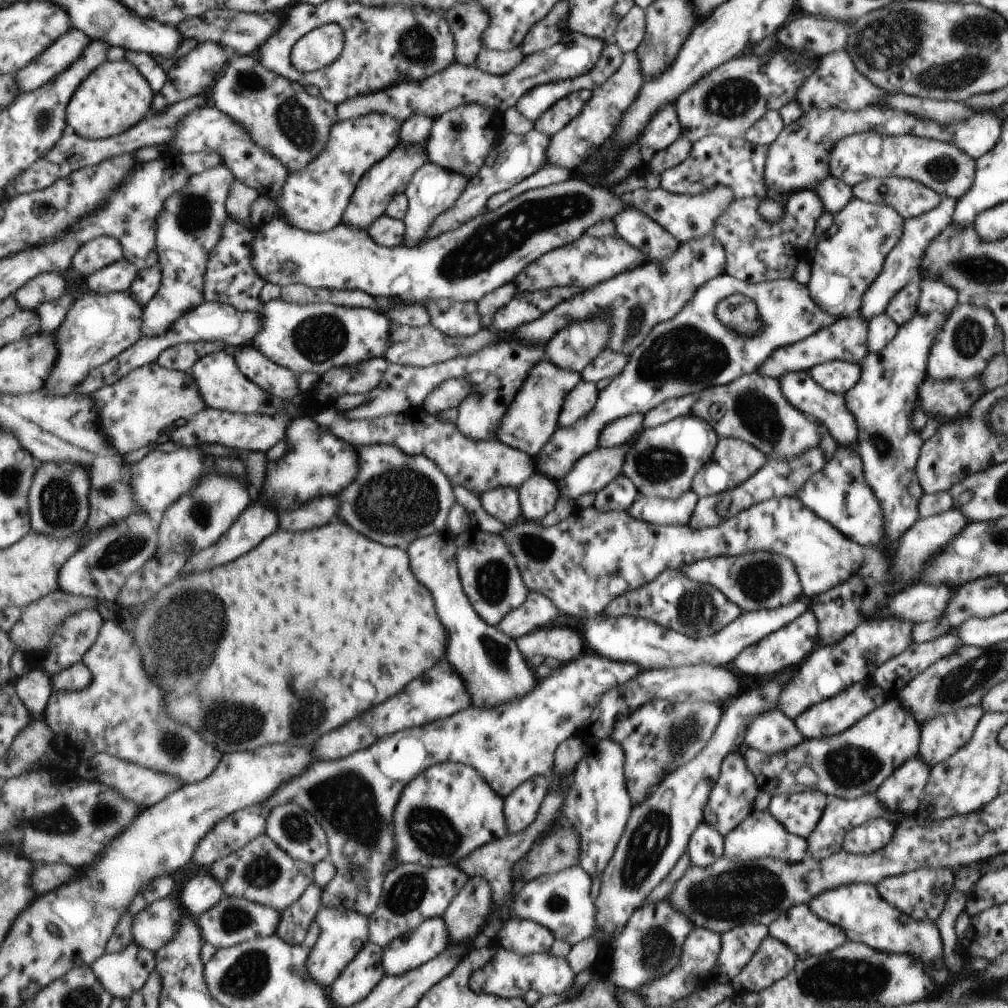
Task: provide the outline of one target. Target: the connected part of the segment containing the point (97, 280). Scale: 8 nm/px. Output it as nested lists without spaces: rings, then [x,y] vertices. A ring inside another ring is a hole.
[[[124,258],[118,263],[102,268],[101,271],[87,279],[91,292],[101,294],[125,293],[129,292],[130,288],[134,286],[138,274],[138,268]]]

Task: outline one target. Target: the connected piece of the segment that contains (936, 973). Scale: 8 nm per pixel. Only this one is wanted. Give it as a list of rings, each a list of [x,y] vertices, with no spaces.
[[[865,883],[843,885],[833,891],[822,893],[807,903],[807,906],[823,920],[842,929],[846,933],[847,941],[866,944],[876,951],[907,955],[917,959],[937,984],[951,980],[943,956],[942,937],[938,925],[932,921],[915,920],[907,916],[883,898],[874,885]]]

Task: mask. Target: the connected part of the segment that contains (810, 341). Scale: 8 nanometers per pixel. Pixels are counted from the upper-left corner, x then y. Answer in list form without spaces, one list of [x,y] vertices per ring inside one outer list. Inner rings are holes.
[[[857,315],[841,318],[831,327],[814,332],[813,335],[790,344],[789,347],[775,350],[770,358],[763,363],[763,368],[759,368],[759,372],[763,372],[763,376],[779,379],[789,373],[809,372],[810,368],[831,361],[847,361],[859,364],[860,360],[865,358],[868,353],[866,349],[866,332],[868,330],[869,324]]]

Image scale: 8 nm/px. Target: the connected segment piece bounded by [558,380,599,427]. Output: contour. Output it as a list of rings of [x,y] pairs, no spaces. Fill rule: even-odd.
[[[579,381],[562,404],[558,427],[571,426],[580,416],[585,416],[593,408],[598,392],[595,383]]]

